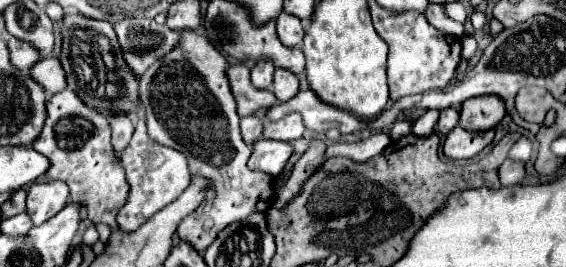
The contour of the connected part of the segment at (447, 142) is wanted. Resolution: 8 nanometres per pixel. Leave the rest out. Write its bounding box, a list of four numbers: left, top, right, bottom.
[444,125,494,159]

